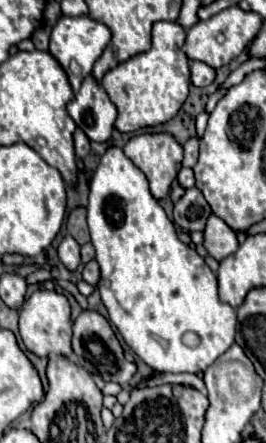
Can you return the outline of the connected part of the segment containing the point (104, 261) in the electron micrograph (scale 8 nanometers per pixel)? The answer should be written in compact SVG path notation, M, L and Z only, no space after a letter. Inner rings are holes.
M108 147L92 175L88 197L88 227L102 271L98 283L102 303L126 345L148 367L160 373L200 373L234 343L236 311L228 303L220 301L216 275L192 247L178 239L174 223L168 219L158 201L152 199L144 173L122 153L120 147ZM186 331L200 335L198 347L186 347L182 343L182 335ZM150 333L162 337L166 347L152 339Z

